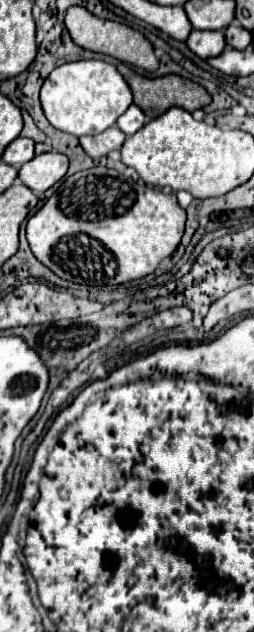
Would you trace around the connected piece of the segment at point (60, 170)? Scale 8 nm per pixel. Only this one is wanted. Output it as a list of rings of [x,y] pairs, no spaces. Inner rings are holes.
[[[41,153],[19,169],[19,179],[31,191],[45,193],[67,173],[67,167],[69,161],[63,153]]]

